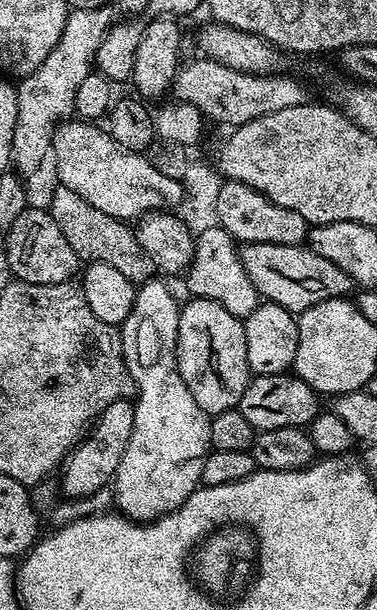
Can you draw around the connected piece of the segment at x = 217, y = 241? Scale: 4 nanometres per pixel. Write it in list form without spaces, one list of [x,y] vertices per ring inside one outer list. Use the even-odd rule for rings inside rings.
[[[221,226],[208,228],[196,235],[193,243],[193,259],[183,275],[188,292],[195,298],[215,300],[215,304],[223,304],[231,316],[244,320],[255,312],[259,304],[259,295],[255,284],[251,284],[251,276],[247,276],[247,268],[243,268],[243,260],[238,243]]]

